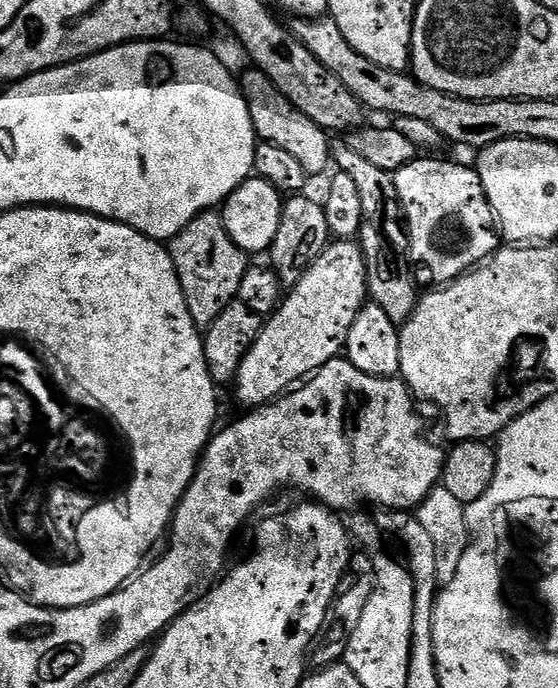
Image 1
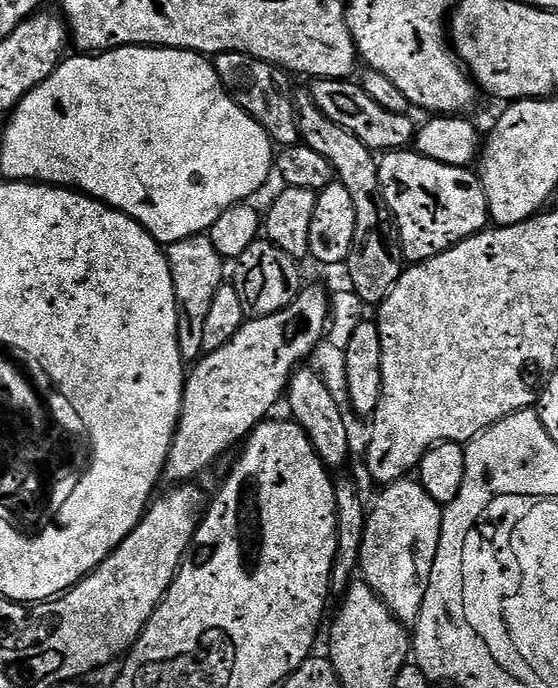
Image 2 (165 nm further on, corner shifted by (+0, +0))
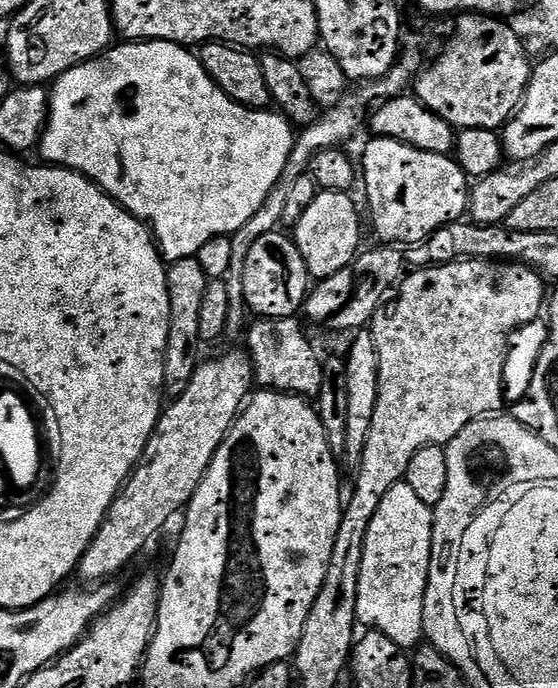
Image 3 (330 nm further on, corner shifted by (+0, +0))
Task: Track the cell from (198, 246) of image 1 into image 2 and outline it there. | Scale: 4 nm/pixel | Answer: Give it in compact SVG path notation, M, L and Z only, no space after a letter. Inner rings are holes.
M207 234L182 238L167 245L166 255L170 274L174 282L176 306L180 309L183 320L178 326L178 350L185 362L195 362L205 355L202 346L203 325L214 302L214 294L226 283L224 276L225 257L214 250L214 242Z

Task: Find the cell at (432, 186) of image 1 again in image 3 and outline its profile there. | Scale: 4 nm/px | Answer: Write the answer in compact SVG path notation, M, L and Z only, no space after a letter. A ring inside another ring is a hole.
M397 140L369 141L364 148L364 164L362 160L362 188L364 184L372 220L380 227L385 245L423 244L439 228L459 221L460 215L469 211L470 177L452 156L423 152Z

